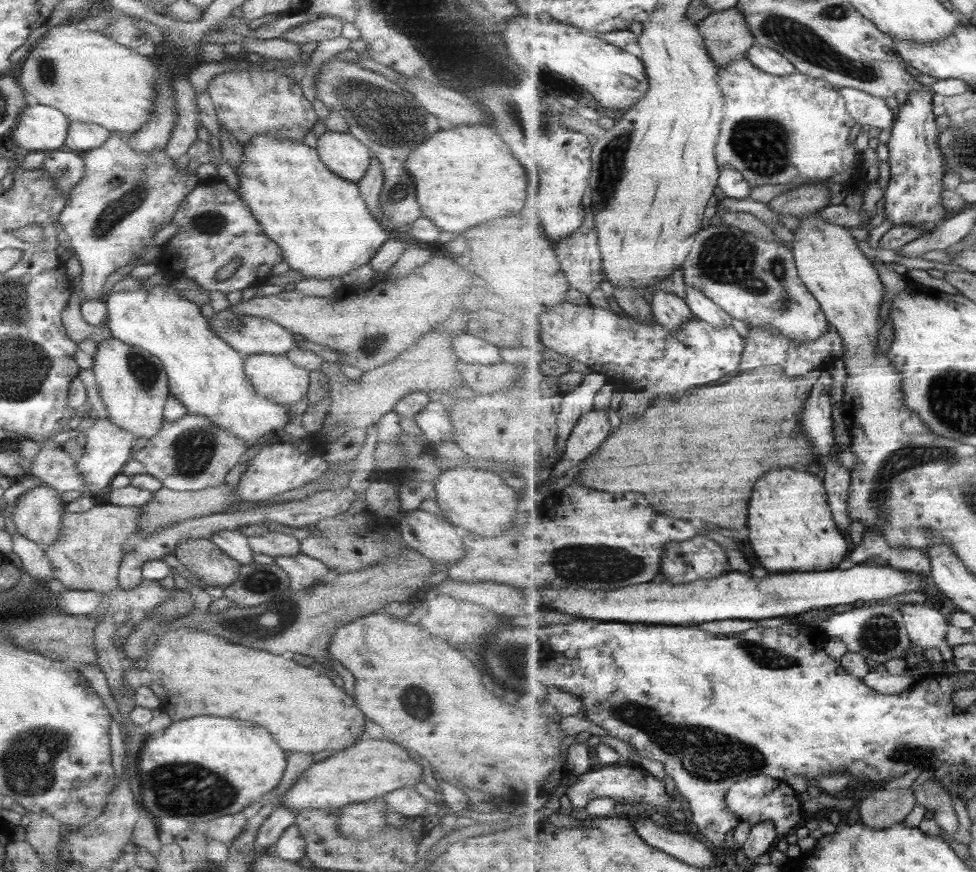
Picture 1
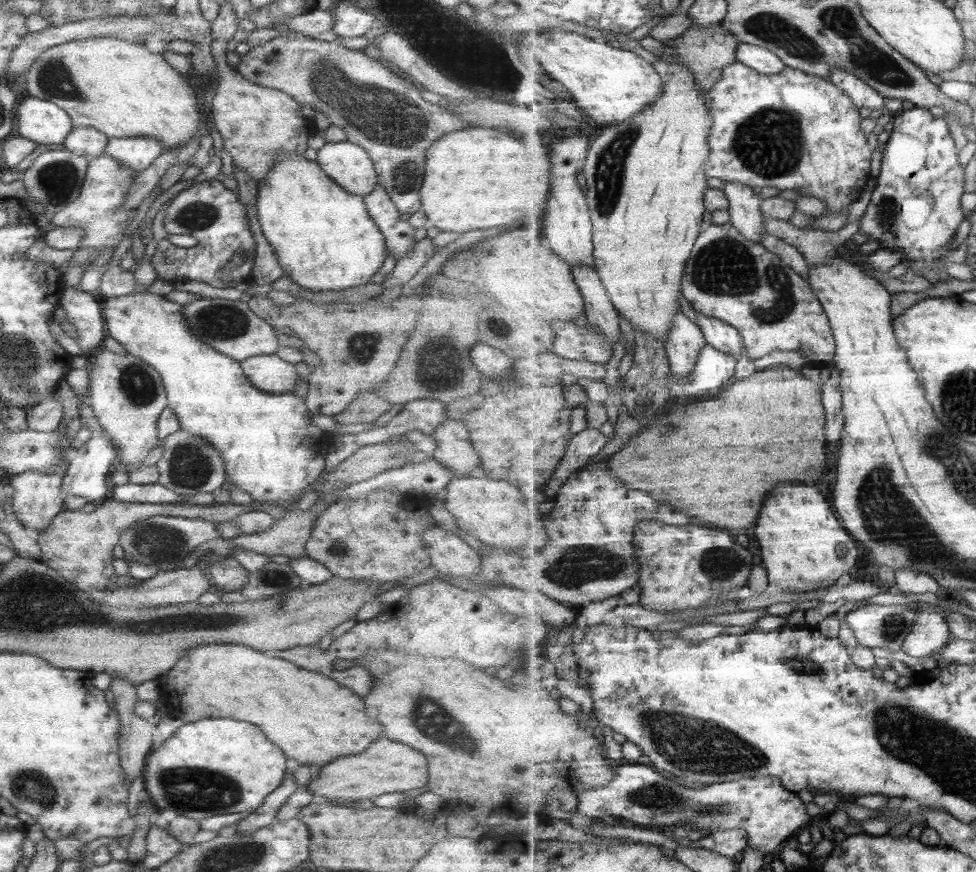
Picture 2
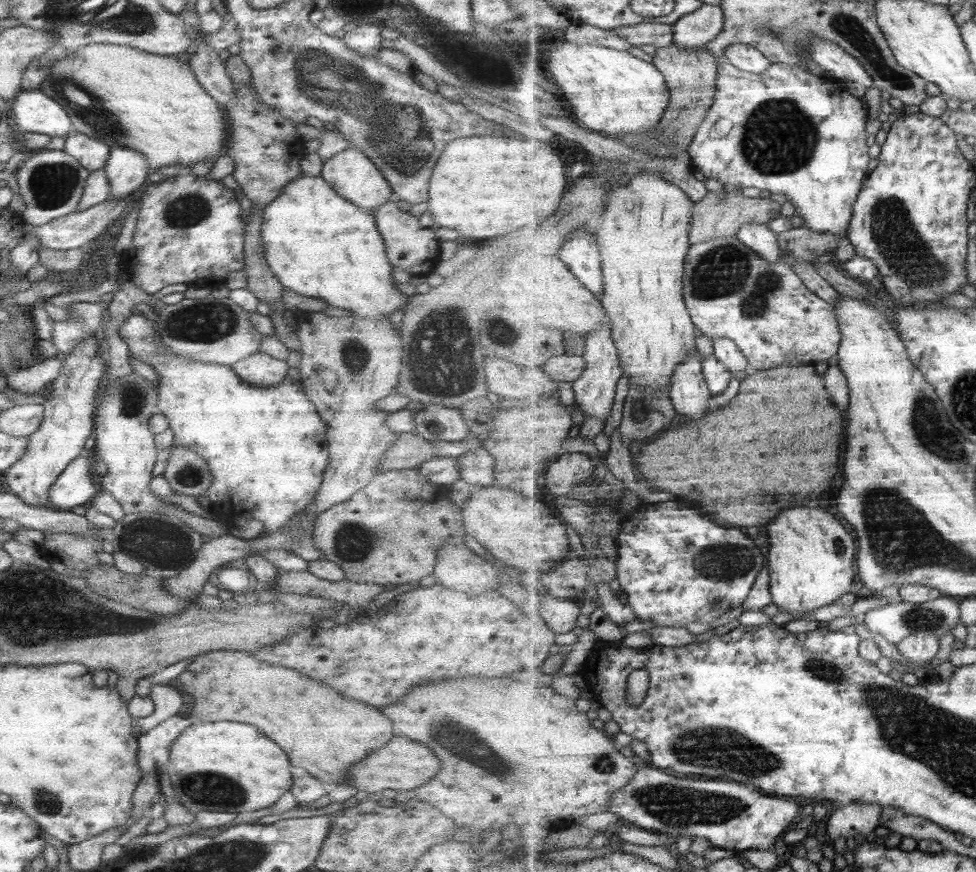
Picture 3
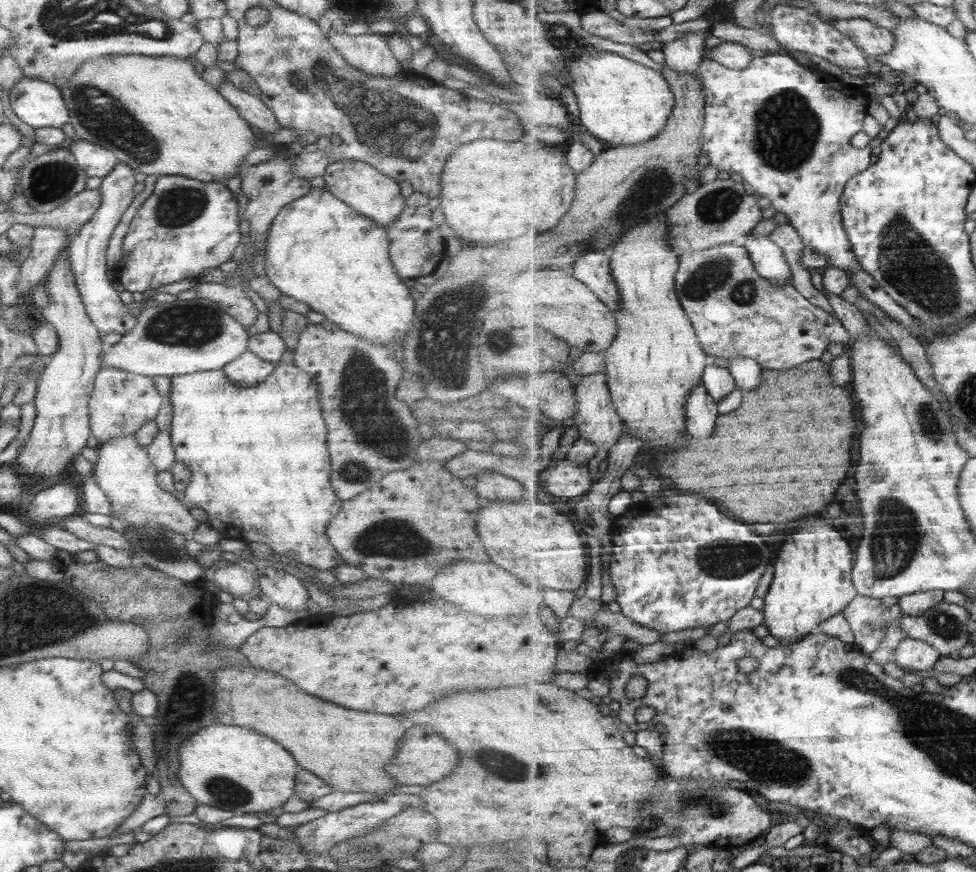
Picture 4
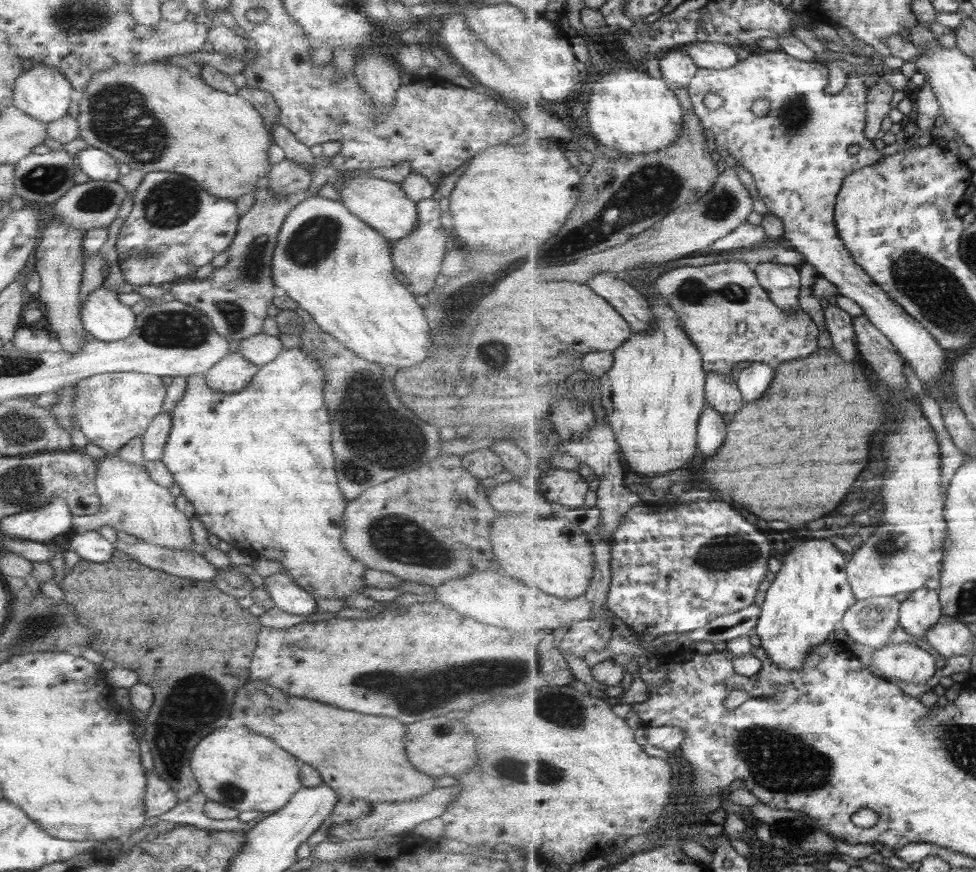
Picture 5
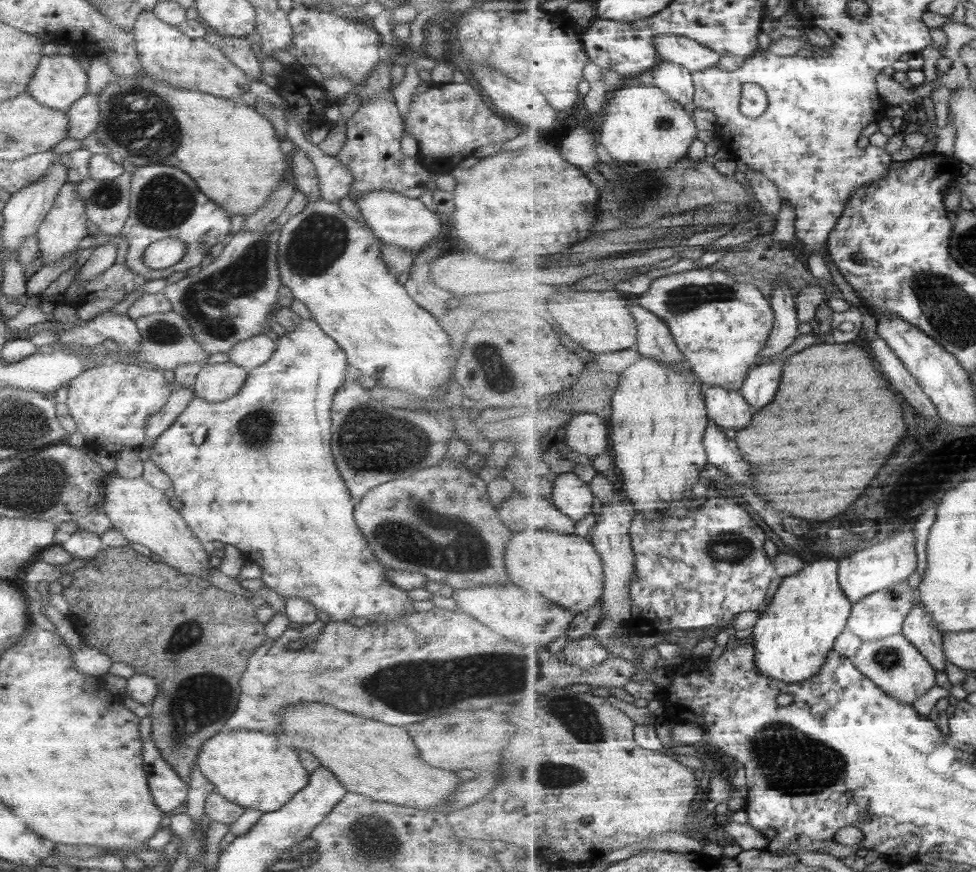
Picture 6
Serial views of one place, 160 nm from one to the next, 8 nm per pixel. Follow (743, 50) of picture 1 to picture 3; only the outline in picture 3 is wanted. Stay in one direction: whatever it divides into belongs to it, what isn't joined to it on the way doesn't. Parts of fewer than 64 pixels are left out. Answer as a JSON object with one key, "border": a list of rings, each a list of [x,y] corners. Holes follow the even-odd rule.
{"border":[[[673,44],[659,48],[652,63],[666,76],[671,95],[671,102],[660,122],[660,130],[664,132],[660,138],[668,140],[672,146],[680,150],[689,150],[701,123],[712,109],[717,93],[717,71],[721,58],[711,54],[706,46],[684,48]]]}

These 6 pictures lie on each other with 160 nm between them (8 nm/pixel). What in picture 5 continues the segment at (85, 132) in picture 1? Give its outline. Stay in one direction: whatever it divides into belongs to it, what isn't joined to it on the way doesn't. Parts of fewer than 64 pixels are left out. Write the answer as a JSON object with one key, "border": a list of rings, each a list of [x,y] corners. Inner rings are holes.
{"border":[[[85,147],[77,153],[76,164],[90,181],[117,181],[117,161],[98,148]]]}

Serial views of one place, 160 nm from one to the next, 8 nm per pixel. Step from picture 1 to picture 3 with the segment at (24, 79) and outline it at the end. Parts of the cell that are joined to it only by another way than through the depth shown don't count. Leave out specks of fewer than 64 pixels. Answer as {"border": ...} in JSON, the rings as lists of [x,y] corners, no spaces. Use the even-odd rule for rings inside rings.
{"border":[[[94,43],[54,60],[49,76],[37,90],[55,100],[70,117],[70,131],[101,141],[105,146],[124,146],[143,155],[149,172],[179,164],[185,170],[200,160],[224,154],[228,122],[222,108],[201,88],[188,61],[141,52],[127,46]]]}

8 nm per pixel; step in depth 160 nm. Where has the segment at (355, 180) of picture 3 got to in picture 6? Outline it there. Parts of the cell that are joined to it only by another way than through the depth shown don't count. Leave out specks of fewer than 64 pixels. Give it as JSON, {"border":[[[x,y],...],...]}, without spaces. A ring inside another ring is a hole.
{"border":[[[370,190],[355,198],[366,226],[381,244],[396,246],[411,254],[423,251],[429,243],[442,236],[441,223],[443,217],[430,211],[418,198],[407,198],[389,190]]]}

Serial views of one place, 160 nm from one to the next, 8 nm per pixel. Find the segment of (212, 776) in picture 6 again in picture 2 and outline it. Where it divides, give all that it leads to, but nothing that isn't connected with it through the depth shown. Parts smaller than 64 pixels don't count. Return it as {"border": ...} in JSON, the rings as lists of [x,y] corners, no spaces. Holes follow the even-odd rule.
{"border":[[[203,718],[177,727],[160,746],[144,759],[141,774],[144,793],[157,808],[173,809],[177,815],[201,820],[215,814],[249,814],[273,792],[284,777],[285,756],[279,748],[263,738],[249,722],[229,718]],[[207,764],[215,764],[217,772],[207,772]]]}

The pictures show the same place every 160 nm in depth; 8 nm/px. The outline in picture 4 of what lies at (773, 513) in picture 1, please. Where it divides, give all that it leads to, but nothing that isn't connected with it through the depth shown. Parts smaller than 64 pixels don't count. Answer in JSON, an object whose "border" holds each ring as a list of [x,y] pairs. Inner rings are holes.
{"border":[[[805,524],[777,546],[773,565],[775,577],[769,592],[764,596],[764,624],[769,634],[779,638],[780,644],[799,642],[807,635],[819,632],[821,622],[843,612],[859,591],[853,583],[853,548],[829,524]]]}

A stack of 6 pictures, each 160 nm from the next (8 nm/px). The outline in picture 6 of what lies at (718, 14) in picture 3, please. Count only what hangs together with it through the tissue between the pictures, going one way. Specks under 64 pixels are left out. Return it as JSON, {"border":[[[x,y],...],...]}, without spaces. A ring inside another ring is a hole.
{"border":[[[662,61],[652,69],[653,84],[657,85],[672,100],[682,106],[694,100],[695,83],[693,72],[680,64]]]}

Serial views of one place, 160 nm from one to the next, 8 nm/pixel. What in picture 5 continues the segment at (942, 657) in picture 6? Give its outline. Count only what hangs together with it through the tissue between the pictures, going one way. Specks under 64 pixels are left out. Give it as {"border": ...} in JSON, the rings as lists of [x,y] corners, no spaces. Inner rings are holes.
{"border":[[[920,588],[901,603],[900,626],[911,636],[925,639],[943,615],[939,591]]]}

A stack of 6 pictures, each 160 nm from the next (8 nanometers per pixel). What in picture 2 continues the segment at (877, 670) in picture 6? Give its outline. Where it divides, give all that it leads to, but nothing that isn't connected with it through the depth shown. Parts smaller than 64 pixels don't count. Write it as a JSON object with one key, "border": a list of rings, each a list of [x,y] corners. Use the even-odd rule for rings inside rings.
{"border":[[[920,611],[902,650],[914,658],[939,656],[941,650],[953,639],[947,619],[937,613]]]}

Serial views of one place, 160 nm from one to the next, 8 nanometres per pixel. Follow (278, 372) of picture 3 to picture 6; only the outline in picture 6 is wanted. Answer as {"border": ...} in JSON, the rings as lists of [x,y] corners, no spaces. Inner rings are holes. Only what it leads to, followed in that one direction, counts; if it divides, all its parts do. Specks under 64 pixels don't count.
{"border":[[[231,362],[205,363],[196,372],[191,390],[207,402],[223,402],[241,388],[246,370]]]}

